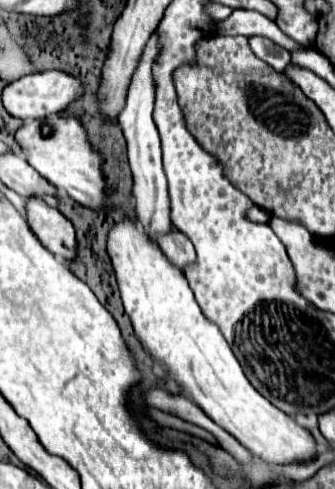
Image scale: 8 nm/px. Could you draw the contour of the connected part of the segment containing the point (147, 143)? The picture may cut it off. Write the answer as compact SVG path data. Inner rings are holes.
M157 33L151 35L147 41L147 47L143 49L141 61L133 73L129 93L127 93L127 103L125 109L119 115L119 125L123 129L123 135L127 139L127 155L129 155L129 167L133 173L133 197L135 197L135 209L137 209L137 219L145 227L145 231L151 237L157 237L159 233L169 233L171 229L171 219L169 219L169 197L167 197L167 179L163 173L161 165L161 143L159 143L159 133L153 123L151 111L153 111L153 101L155 101L155 83L151 75L151 65L155 57L159 55L159 39Z

